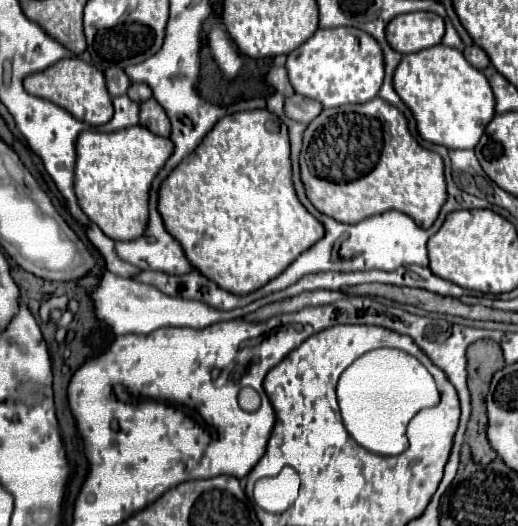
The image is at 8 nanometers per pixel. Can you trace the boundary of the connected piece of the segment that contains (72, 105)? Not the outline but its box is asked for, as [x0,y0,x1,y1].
[24,57,112,125]

